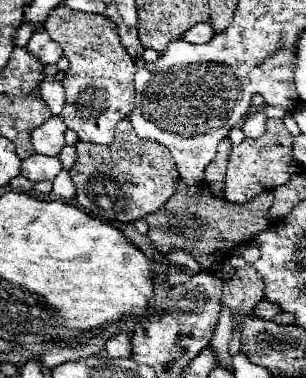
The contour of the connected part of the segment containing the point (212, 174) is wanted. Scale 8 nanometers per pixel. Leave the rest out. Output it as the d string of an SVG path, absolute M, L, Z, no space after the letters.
M222 140L218 146L216 158L206 166L206 182L212 188L212 192L220 194L220 196L222 196L222 188L224 188L224 176L226 176L226 164L228 164L230 152L232 152L230 140Z

